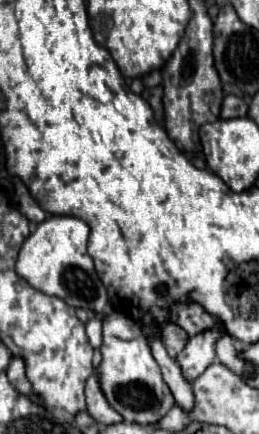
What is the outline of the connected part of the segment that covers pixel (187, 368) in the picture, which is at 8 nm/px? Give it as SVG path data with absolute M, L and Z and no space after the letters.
M217 325L215 331L205 331L195 337L189 337L185 349L175 359L187 381L195 381L207 369L207 365L213 363L215 341L219 339L221 331L223 331L223 325Z

